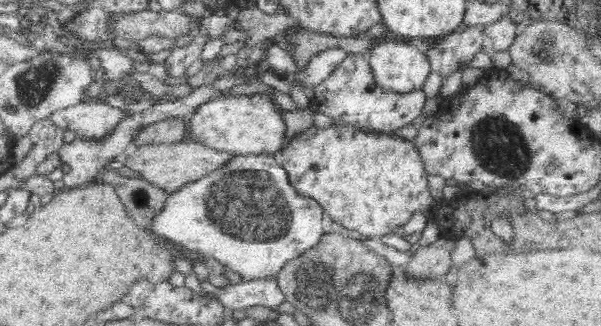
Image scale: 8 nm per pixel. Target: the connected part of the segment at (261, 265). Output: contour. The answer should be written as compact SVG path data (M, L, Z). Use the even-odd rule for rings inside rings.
M274 154L236 155L226 165L228 165L226 174L270 172L270 180L272 182L276 180L276 184L272 184L272 188L278 186L276 190L282 191L280 200L272 200L272 206L274 204L276 206L286 204L286 206L280 206L280 212L276 212L274 222L276 222L278 234L274 234L274 226L272 228L268 226L268 232L272 236L264 236L264 238L254 238L252 234L250 236L238 236L238 234L232 234L228 228L220 226L220 222L216 222L210 217L210 200L216 194L216 186L214 186L214 182L206 182L205 178L188 183L176 191L168 192L162 212L152 220L149 229L164 241L169 240L170 246L171 243L174 246L179 245L182 250L197 254L200 258L202 254L218 258L220 262L224 262L224 264L232 266L236 272L240 272L244 278L255 279L277 276L278 272L289 261L294 261L295 258L310 251L320 243L321 238L324 237L324 209L316 199L296 192L293 184L290 183L288 171L276 162ZM278 214L280 214L280 220L278 220Z

